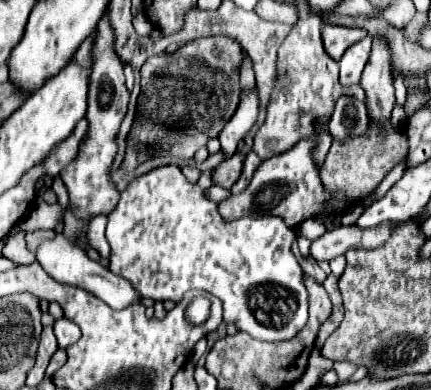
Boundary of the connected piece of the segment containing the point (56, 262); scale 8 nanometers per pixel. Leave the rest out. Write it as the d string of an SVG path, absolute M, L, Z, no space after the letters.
M55 235L51 241L41 243L37 247L35 259L47 271L47 275L53 277L57 283L87 289L89 293L97 295L99 299L103 299L113 309L129 307L131 303L137 303L141 299L141 297L137 297L137 291L133 291L133 287L129 287L129 283L125 283L125 279L121 279L119 275L113 275L105 265L91 261L81 247L69 243L69 239L65 239L63 235Z

